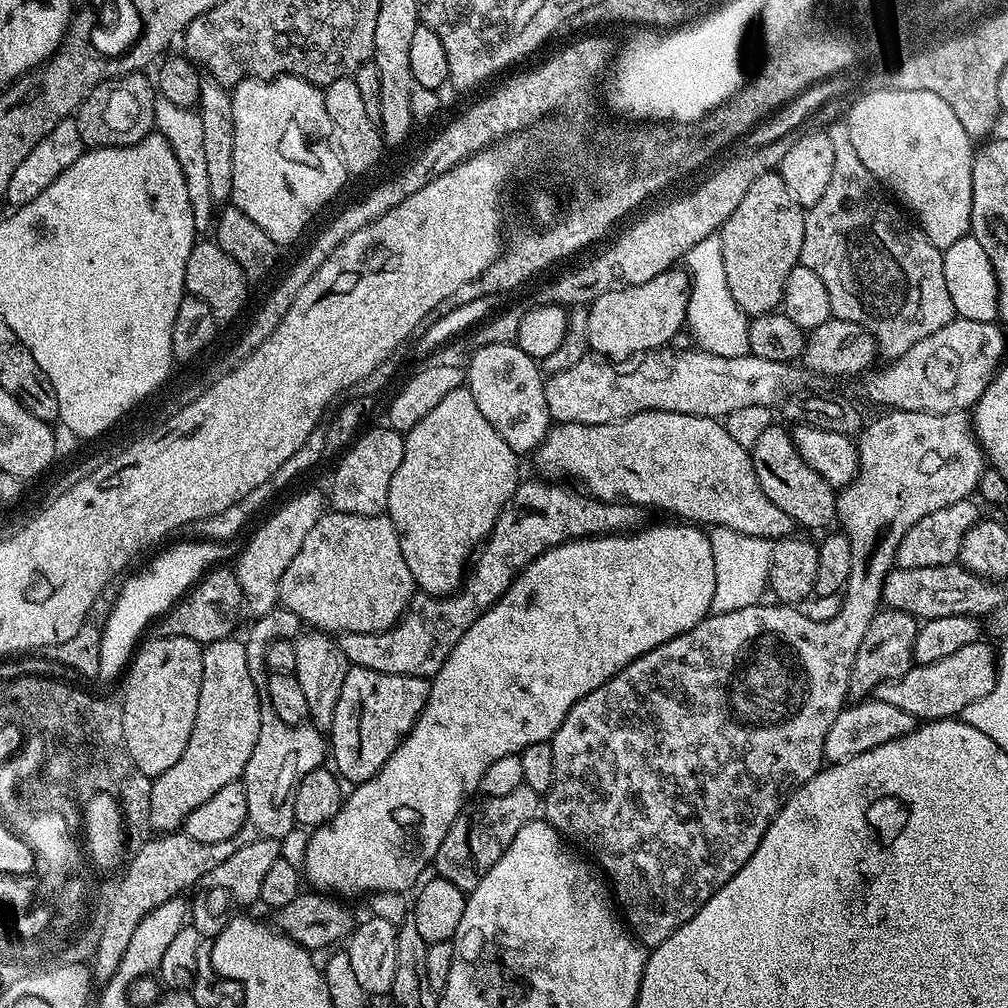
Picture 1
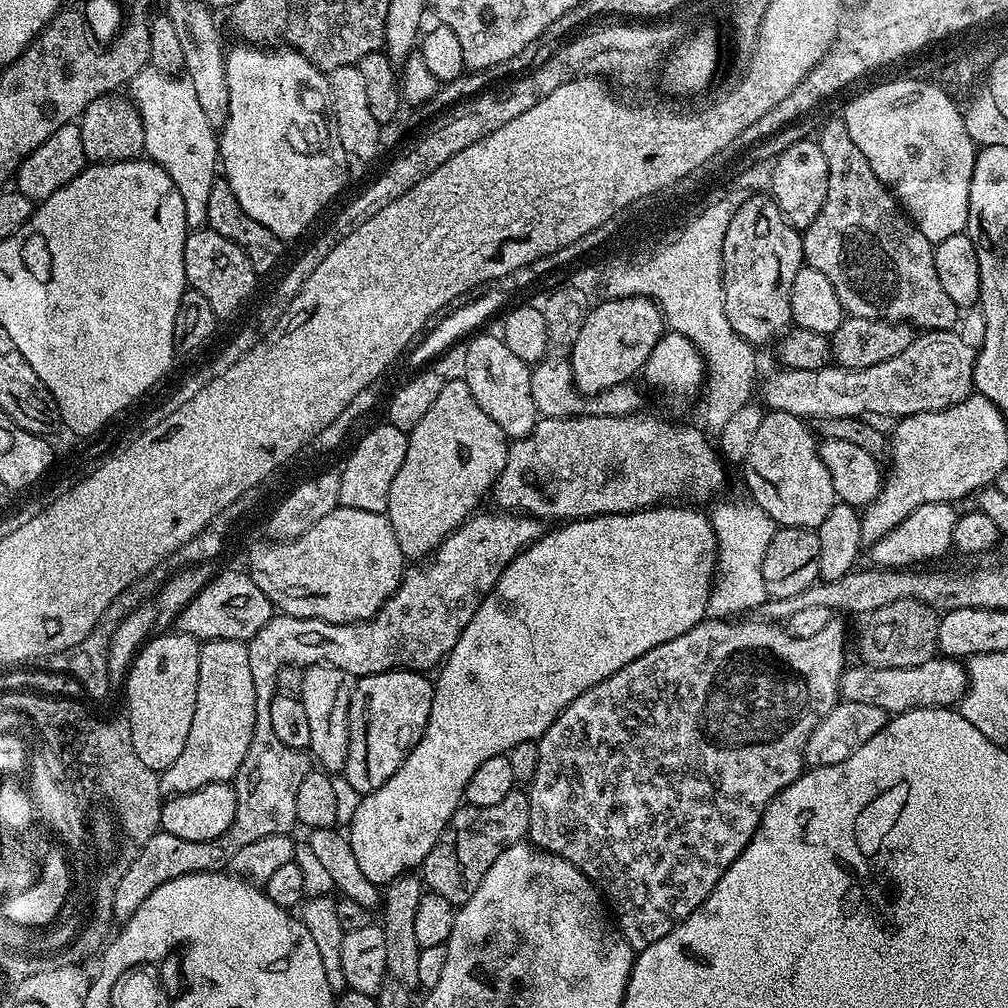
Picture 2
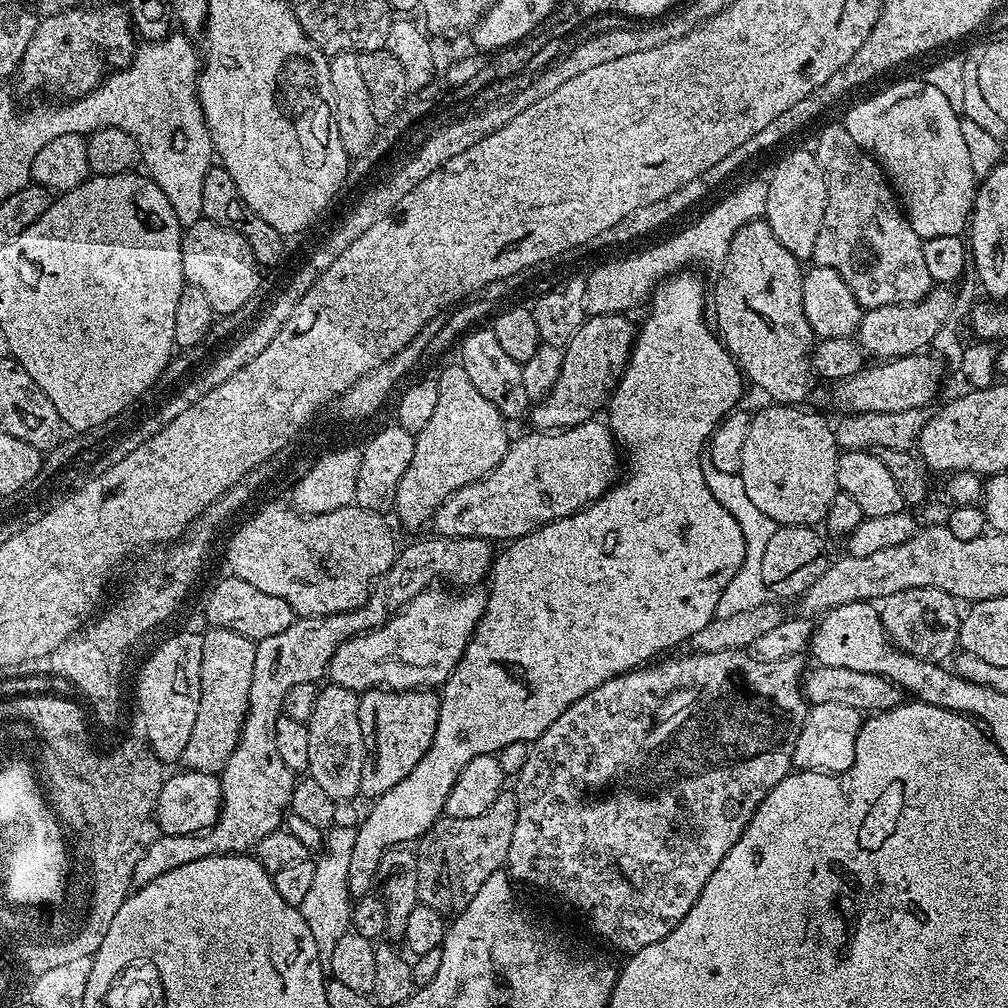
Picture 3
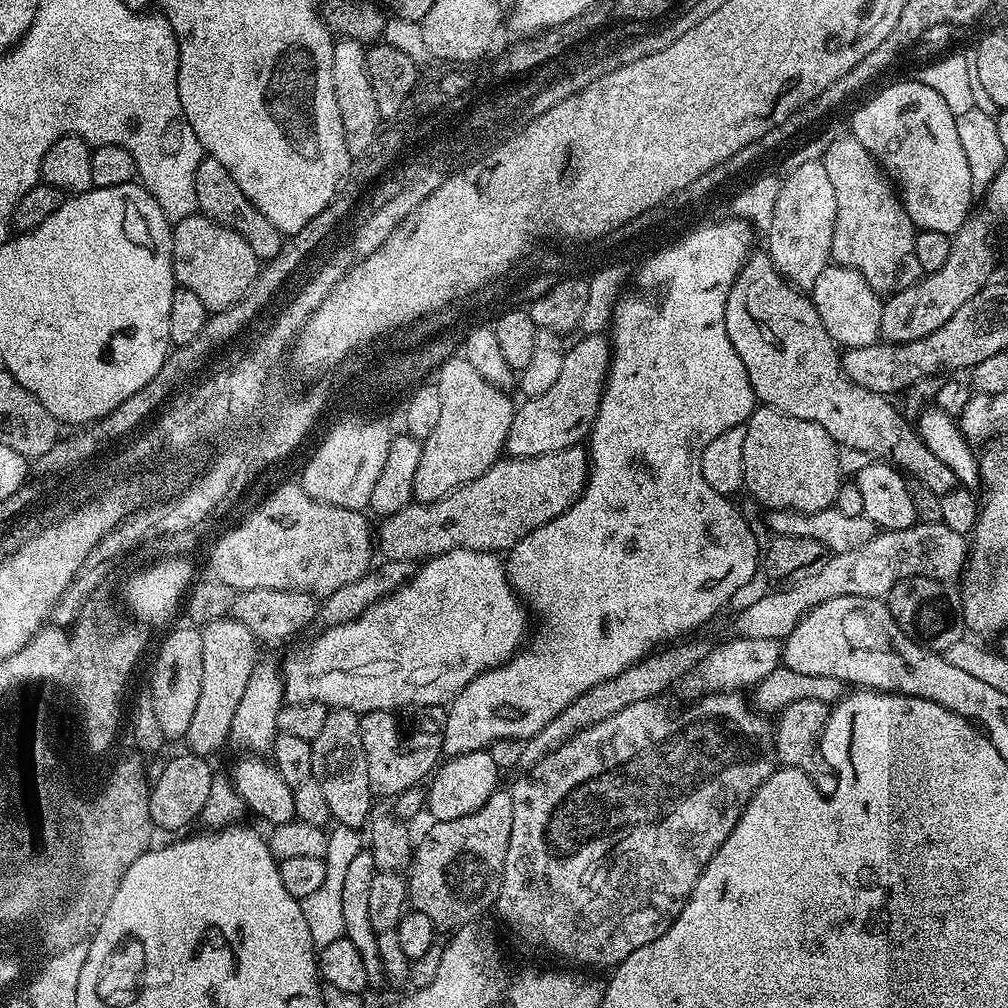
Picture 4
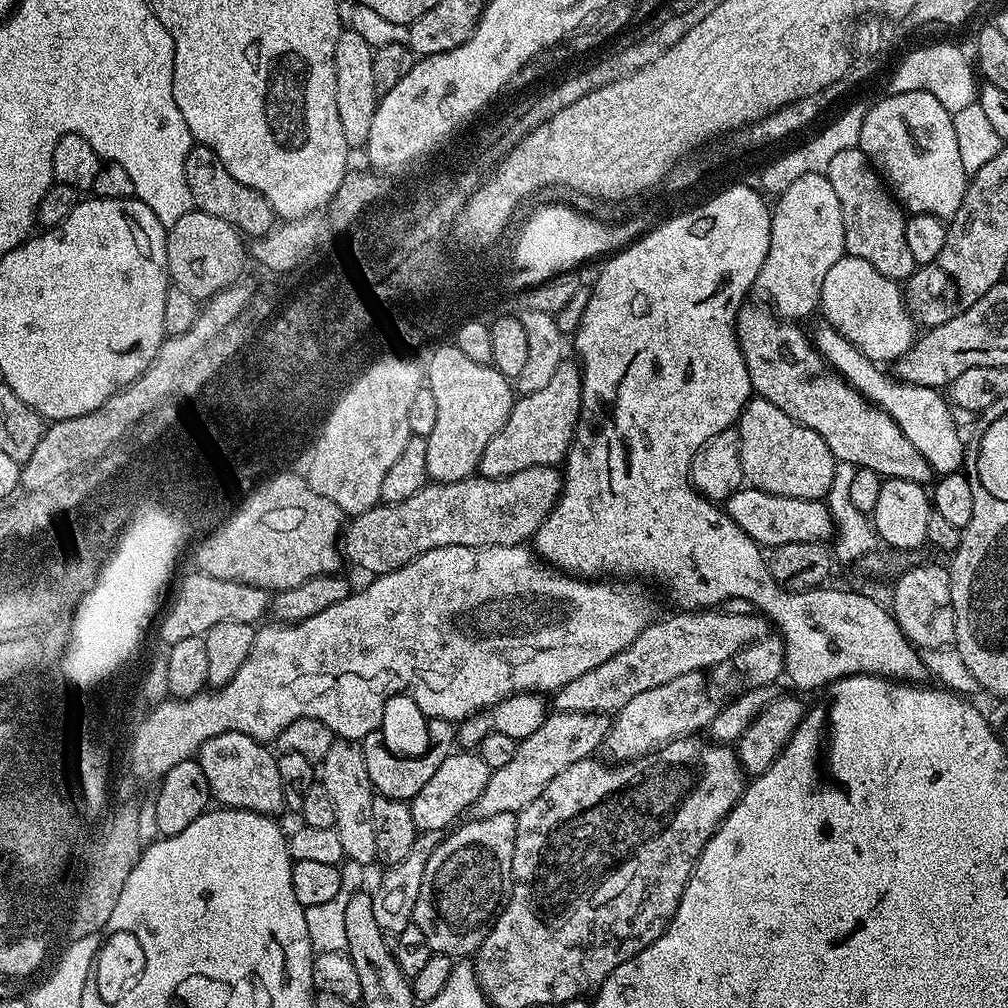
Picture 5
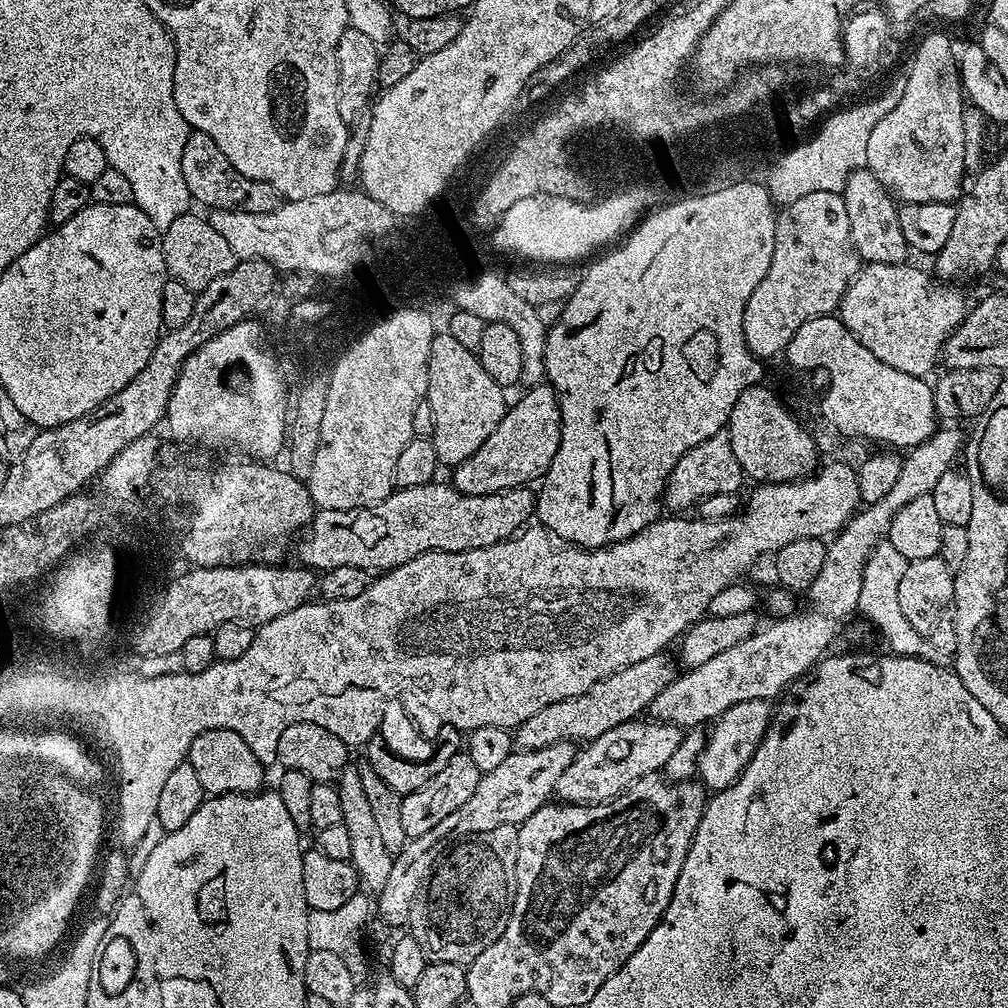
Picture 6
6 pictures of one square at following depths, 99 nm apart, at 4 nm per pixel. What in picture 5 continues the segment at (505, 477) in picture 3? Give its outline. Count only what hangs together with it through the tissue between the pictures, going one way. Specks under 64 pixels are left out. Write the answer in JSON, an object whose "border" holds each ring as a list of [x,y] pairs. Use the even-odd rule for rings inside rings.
{"border":[[[534,466],[526,470],[518,470],[518,474],[510,474],[506,478],[498,478],[491,480],[479,474],[473,474],[466,480],[458,482],[450,482],[449,484],[437,484],[429,482],[424,485],[422,490],[418,490],[418,494],[413,494],[410,498],[406,498],[406,502],[394,502],[393,504],[385,504],[383,502],[376,507],[366,510],[365,512],[355,513],[347,521],[346,527],[342,532],[342,552],[345,557],[348,556],[360,568],[365,568],[371,574],[383,574],[385,572],[393,572],[402,566],[406,566],[414,558],[418,558],[422,554],[426,554],[430,550],[438,550],[442,546],[470,546],[471,548],[489,548],[497,544],[498,546],[514,546],[515,544],[523,545],[525,542],[531,541],[535,537],[537,530],[542,526],[544,519],[552,513],[553,508],[560,500],[560,490],[562,487],[562,472],[559,467],[553,466]]]}

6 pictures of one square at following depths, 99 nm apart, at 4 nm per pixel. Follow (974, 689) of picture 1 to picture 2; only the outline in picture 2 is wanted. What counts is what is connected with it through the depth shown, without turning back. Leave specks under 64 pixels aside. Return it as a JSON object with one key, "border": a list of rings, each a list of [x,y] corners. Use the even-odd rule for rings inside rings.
{"border":[[[937,658],[909,668],[870,668],[863,662],[845,667],[840,679],[840,700],[866,702],[889,714],[909,712],[912,708],[952,708],[968,691],[968,670],[959,659]]]}

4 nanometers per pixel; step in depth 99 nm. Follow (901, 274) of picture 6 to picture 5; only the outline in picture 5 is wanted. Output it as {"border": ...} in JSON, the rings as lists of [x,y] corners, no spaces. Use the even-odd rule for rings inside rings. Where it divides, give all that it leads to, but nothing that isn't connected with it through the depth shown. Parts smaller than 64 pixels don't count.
{"border":[[[844,255],[822,280],[819,311],[842,338],[851,342],[866,358],[875,362],[896,361],[906,354],[918,335],[918,325],[908,314],[901,285],[886,278],[866,258]]]}

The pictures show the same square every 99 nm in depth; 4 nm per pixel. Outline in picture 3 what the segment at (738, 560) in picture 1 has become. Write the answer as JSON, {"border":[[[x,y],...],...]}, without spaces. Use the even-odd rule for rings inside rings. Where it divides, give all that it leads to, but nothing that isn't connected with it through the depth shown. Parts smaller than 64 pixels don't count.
{"border":[[[708,450],[700,456],[700,465],[706,478],[706,486],[710,486],[710,494],[730,510],[730,515],[736,519],[738,526],[742,528],[742,538],[746,544],[745,557],[742,558],[742,566],[738,566],[738,574],[730,578],[726,585],[726,590],[722,590],[722,598],[718,598],[715,618],[731,618],[733,614],[745,610],[754,610],[754,606],[762,606],[769,603],[770,593],[766,582],[762,582],[762,553],[770,543],[770,538],[774,538],[777,524],[772,521],[770,514],[762,514],[754,502],[750,502],[750,494],[746,494],[746,485],[742,482],[740,473],[727,473],[718,470],[711,461],[711,454]]]}

